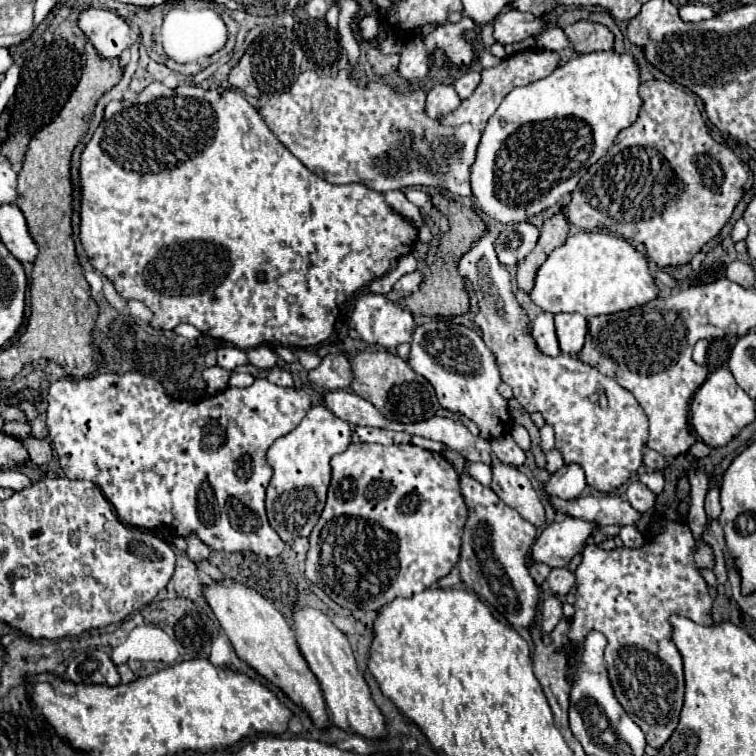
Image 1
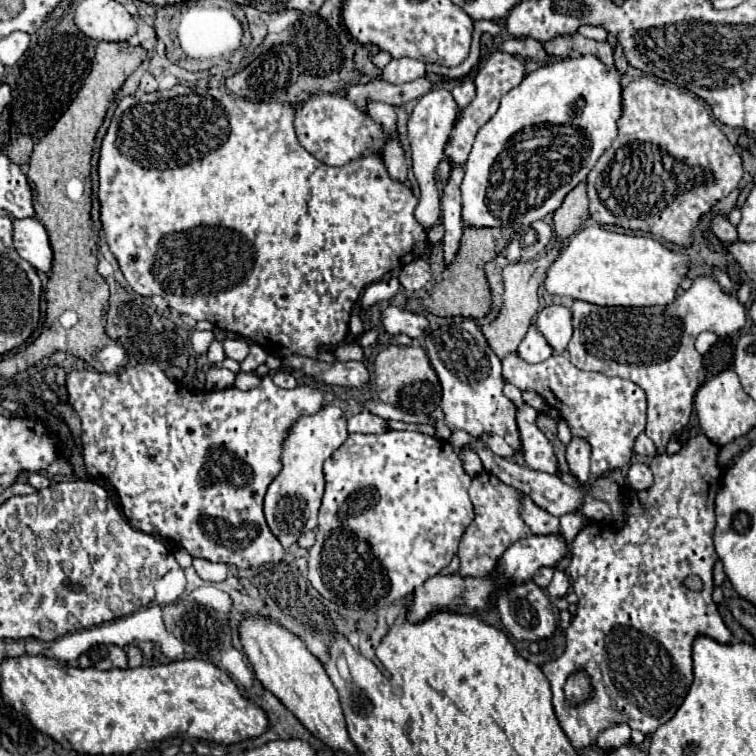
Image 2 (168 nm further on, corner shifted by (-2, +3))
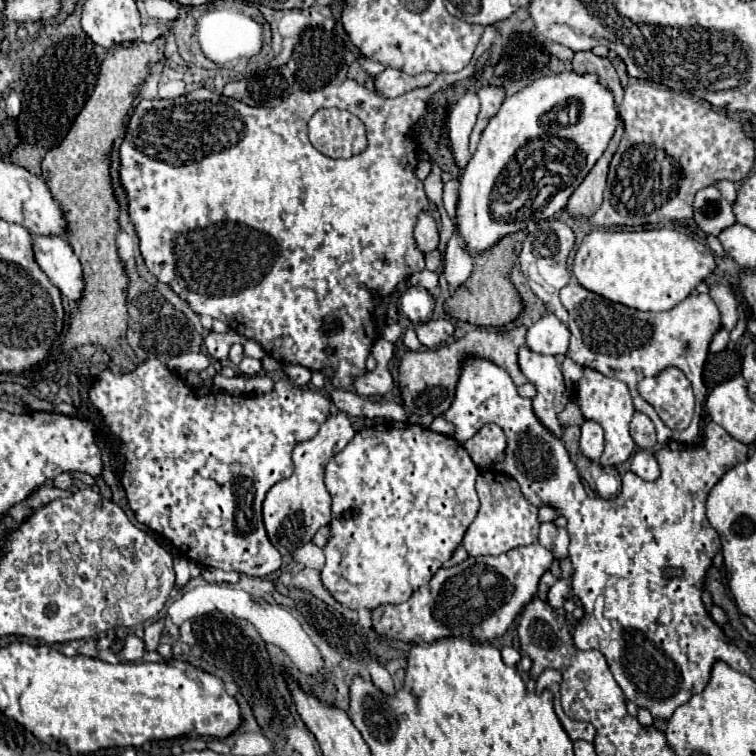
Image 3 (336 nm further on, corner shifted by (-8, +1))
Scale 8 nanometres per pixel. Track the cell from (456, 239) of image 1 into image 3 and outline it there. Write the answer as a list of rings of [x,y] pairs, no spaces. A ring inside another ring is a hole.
[[[518,231],[516,235],[506,235],[504,239],[500,239],[500,243],[496,243],[496,247],[490,247],[488,251],[482,251],[480,255],[474,257],[474,269],[470,279],[462,283],[444,303],[448,317],[468,321],[480,327],[502,327],[518,317],[522,303],[510,281],[510,269],[518,259],[518,253],[512,245],[522,245],[524,237],[526,231]]]

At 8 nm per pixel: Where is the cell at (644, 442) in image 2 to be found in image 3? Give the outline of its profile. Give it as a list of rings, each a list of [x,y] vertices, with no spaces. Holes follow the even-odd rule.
[[[636,411],[636,415],[632,417],[632,423],[630,423],[630,435],[634,439],[634,443],[640,447],[640,449],[652,449],[656,445],[656,431],[654,431],[654,423]]]

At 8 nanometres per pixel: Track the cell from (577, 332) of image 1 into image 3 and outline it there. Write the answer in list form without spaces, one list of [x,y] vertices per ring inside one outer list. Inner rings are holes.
[[[546,313],[538,319],[526,335],[526,345],[536,353],[550,353],[550,355],[564,355],[568,351],[570,331],[556,315]]]

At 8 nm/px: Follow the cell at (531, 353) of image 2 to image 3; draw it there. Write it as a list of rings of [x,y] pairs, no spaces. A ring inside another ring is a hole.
[[[522,347],[518,353],[518,363],[522,373],[538,391],[536,399],[532,401],[534,415],[540,419],[540,423],[544,423],[544,427],[548,427],[548,431],[552,431],[552,435],[556,435],[556,439],[562,439],[562,427],[556,417],[566,407],[568,393],[556,357],[536,355],[528,347]]]

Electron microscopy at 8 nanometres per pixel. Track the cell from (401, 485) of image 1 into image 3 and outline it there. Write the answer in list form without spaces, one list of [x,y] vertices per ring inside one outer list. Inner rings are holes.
[[[386,421],[362,429],[326,465],[326,487],[332,495],[330,539],[324,545],[326,565],[322,583],[328,593],[348,609],[376,609],[386,603],[408,601],[452,557],[474,517],[480,501],[474,489],[478,467],[452,437],[420,425]]]

